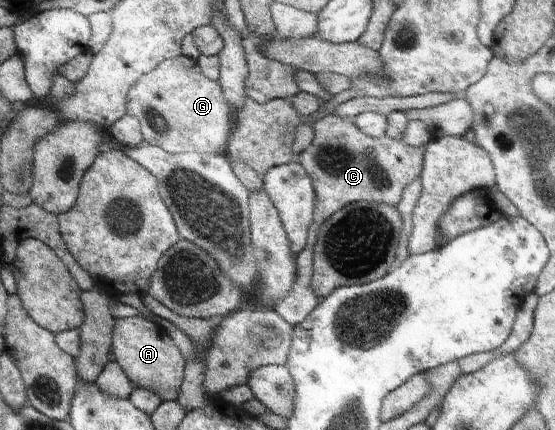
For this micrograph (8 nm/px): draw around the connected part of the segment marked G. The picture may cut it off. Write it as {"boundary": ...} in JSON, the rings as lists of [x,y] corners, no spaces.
{"boundary":[[[178,56],[160,62],[148,74],[142,74],[134,86],[130,86],[126,94],[126,115],[138,120],[141,127],[143,141],[162,148],[169,154],[177,153],[205,153],[226,155],[227,143],[232,128],[230,108],[226,105],[224,90],[218,81],[213,82],[204,76],[197,60]]]}

